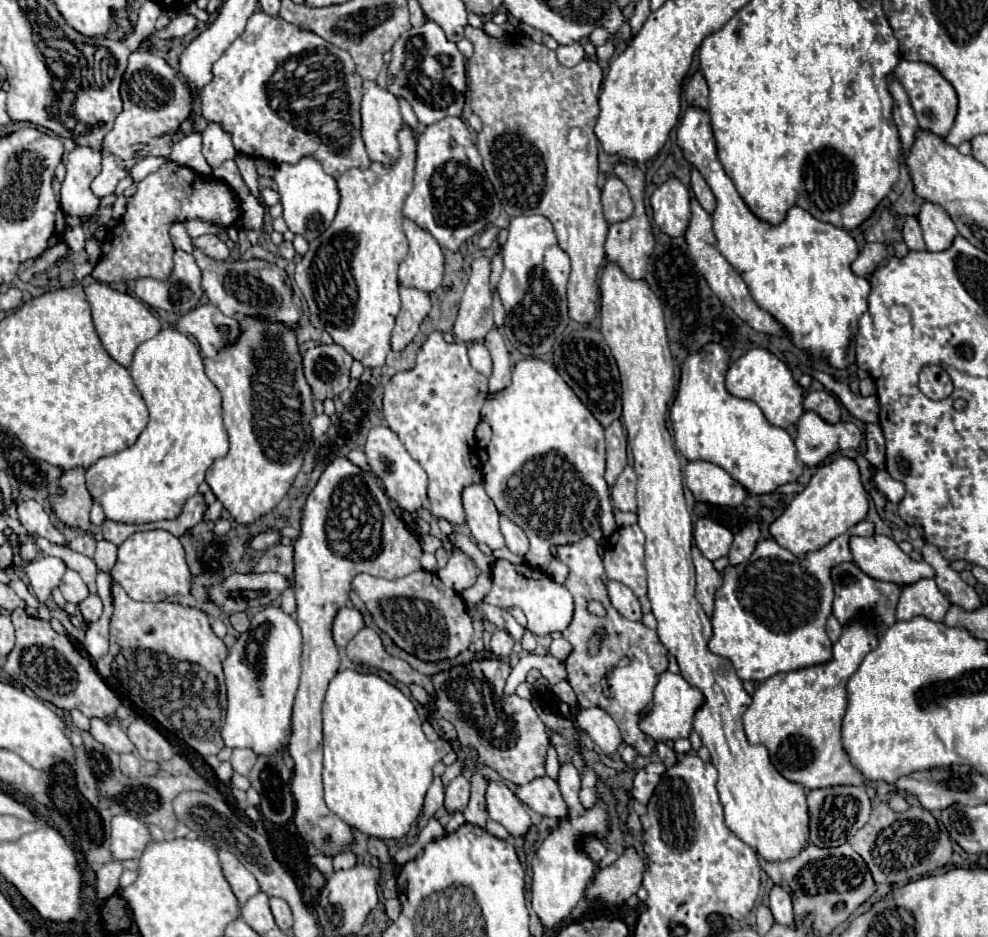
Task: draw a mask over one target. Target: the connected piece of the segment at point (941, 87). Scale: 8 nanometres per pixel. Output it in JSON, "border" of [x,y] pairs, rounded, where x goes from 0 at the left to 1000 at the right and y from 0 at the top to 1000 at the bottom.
{"border":[[[911,65],[905,76],[905,82],[913,89],[913,93],[919,99],[931,138],[941,140],[947,146],[957,146],[970,123],[970,101],[968,101],[966,93],[953,82],[953,78],[947,72],[943,72],[941,67]]]}

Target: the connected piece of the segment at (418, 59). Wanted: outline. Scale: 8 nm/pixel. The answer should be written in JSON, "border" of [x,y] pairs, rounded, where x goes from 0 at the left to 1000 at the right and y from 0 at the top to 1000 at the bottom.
{"border":[[[431,20],[429,27],[417,29],[415,33],[407,35],[397,54],[399,61],[395,65],[395,76],[399,84],[393,86],[393,95],[401,104],[409,104],[417,112],[427,133],[437,133],[453,123],[468,121],[472,99],[470,59],[464,54],[462,46],[447,35],[447,29],[443,25]]]}

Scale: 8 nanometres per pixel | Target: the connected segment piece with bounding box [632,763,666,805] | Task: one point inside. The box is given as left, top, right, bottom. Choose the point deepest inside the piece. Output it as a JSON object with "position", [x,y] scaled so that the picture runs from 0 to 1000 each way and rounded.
{"position":[654,831]}

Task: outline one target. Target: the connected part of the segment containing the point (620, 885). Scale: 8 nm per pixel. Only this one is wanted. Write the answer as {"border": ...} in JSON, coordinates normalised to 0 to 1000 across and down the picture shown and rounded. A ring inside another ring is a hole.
{"border":[[[638,902],[623,921],[603,932],[601,942],[593,951],[593,957],[605,957],[617,966],[630,966],[648,949],[650,932],[652,919],[646,908]]]}

